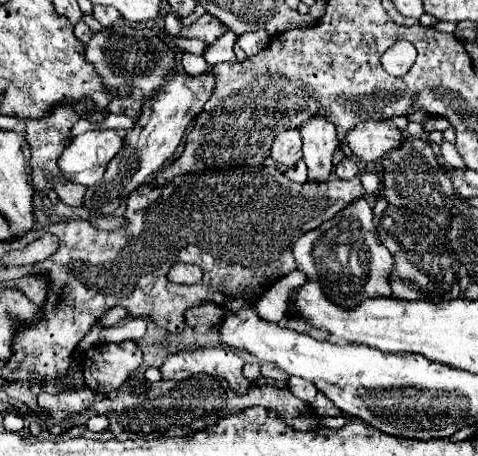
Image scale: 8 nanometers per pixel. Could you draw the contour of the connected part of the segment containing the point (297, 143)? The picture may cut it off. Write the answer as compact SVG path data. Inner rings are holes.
M287 130L279 134L273 142L271 158L281 166L295 166L303 158L299 130Z

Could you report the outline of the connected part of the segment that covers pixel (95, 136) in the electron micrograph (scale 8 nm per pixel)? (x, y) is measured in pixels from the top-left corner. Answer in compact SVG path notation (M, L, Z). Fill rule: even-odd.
M91 130L73 138L57 164L61 174L83 186L93 186L101 180L109 160L123 148L123 138L115 130Z

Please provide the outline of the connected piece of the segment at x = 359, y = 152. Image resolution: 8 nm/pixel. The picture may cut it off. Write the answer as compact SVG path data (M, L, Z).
M367 120L357 124L347 134L347 144L355 152L355 156L363 162L379 162L385 154L403 144L403 130L391 126L389 122L375 122Z

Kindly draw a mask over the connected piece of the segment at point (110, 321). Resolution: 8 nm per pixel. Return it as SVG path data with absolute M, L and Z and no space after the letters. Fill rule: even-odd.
M115 306L115 308L111 308L111 310L107 310L103 316L101 316L101 320L99 320L99 324L101 326L114 326L118 322L121 322L123 318L127 318L129 316L129 312L125 310L125 308L121 306Z

